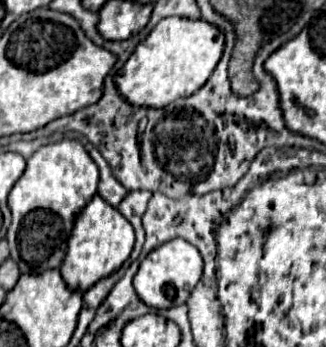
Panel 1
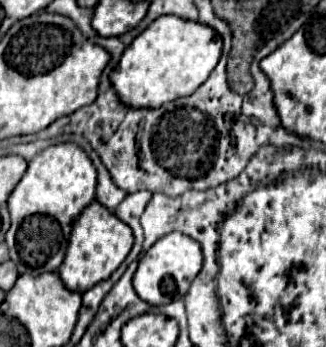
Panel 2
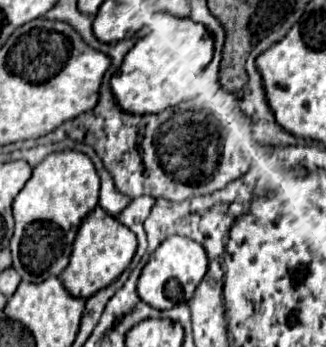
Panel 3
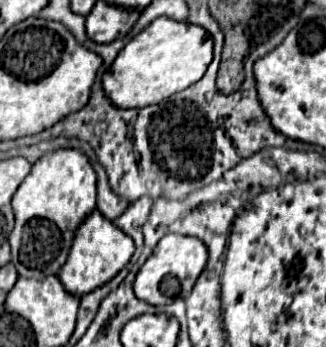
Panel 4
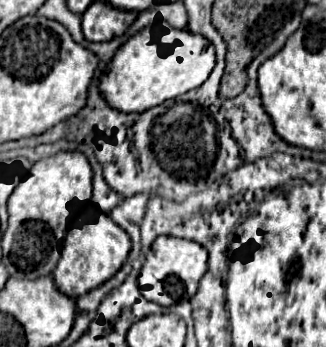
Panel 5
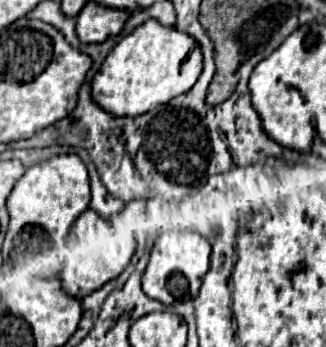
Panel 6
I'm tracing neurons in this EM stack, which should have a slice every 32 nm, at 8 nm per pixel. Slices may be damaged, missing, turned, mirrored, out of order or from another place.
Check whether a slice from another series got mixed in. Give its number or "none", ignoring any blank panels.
none

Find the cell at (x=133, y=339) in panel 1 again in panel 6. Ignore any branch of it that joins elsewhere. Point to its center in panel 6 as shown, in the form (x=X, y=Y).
(x=161, y=336)

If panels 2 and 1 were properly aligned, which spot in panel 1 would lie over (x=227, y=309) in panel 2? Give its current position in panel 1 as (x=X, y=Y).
(x=229, y=313)

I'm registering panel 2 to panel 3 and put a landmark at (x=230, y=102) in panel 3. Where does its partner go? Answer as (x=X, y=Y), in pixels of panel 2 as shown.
(x=235, y=105)

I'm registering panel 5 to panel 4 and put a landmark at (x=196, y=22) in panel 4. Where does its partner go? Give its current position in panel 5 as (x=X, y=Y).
(x=201, y=29)

